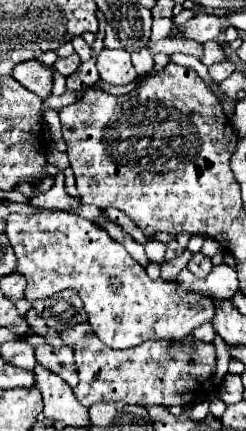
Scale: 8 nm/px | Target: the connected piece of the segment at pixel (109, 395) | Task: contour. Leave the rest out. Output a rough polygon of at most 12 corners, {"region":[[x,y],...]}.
{"region":[[194,336],[74,348],[84,406],[192,406],[216,396],[216,348]]}

